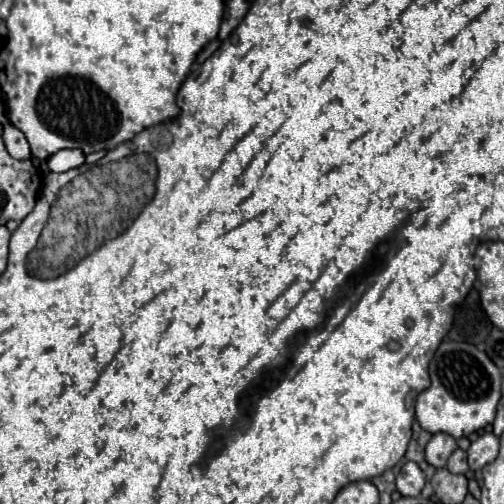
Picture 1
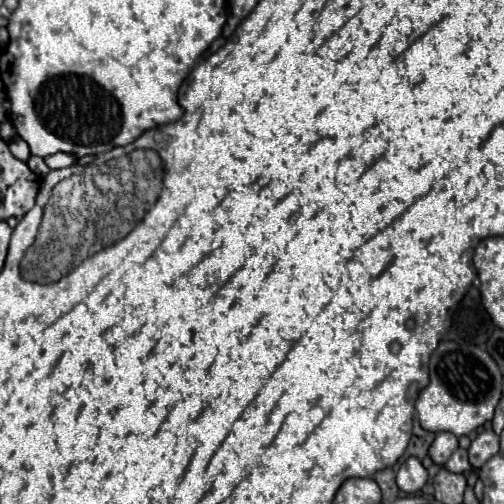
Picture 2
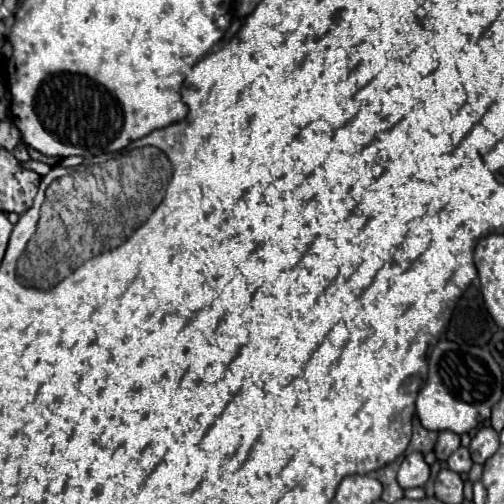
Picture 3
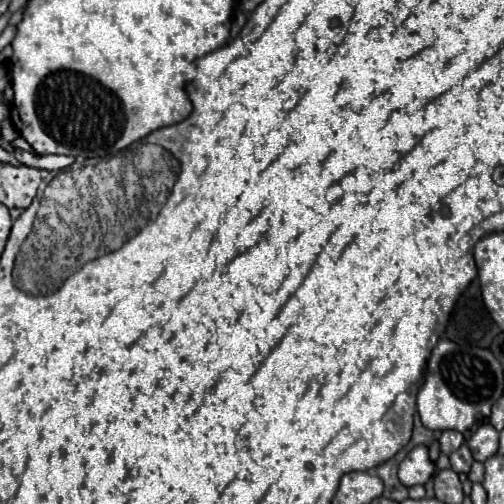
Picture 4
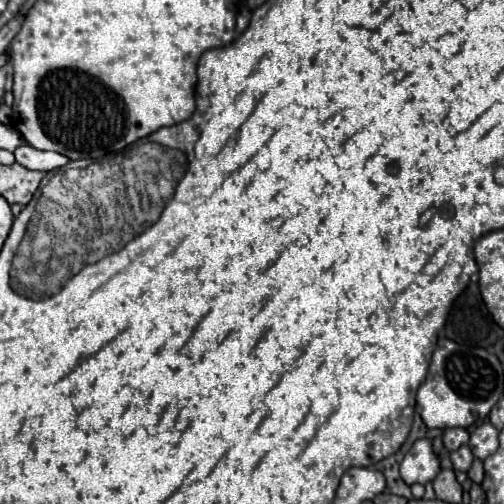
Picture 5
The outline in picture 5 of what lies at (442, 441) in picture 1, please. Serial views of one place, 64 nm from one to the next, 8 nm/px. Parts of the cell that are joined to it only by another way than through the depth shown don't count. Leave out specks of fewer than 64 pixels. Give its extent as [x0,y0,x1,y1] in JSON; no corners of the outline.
[444,428,470,452]

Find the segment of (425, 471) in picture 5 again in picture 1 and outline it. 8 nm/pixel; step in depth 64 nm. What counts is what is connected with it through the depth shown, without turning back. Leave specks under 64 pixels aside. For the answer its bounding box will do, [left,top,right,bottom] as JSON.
[396,462,426,496]

